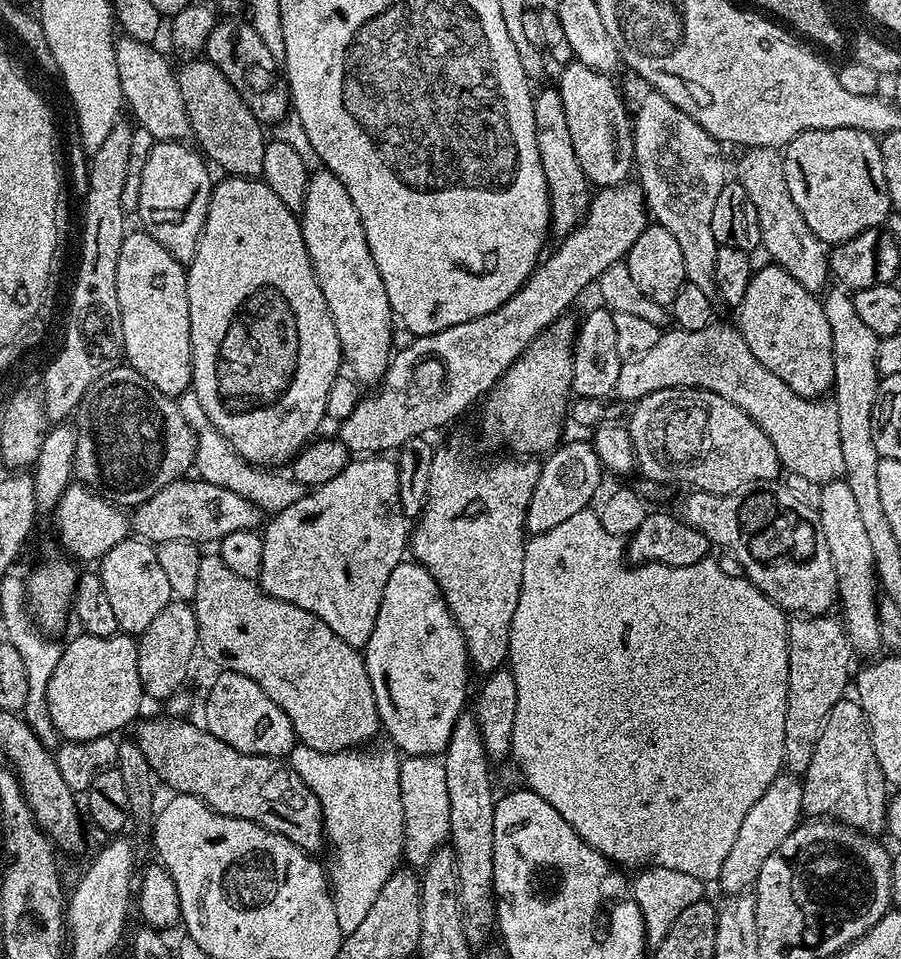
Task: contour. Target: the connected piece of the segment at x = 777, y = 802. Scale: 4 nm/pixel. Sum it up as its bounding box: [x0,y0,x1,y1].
[718,774,805,894]

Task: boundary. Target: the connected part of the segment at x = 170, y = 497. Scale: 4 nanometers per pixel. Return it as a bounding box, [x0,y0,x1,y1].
[130,478,260,546]

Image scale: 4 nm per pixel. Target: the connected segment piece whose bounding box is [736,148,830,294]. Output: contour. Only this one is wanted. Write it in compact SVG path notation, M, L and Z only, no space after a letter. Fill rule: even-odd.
M750 148L739 154L740 161L736 164L736 172L740 175L738 182L746 190L750 202L754 202L754 210L758 210L760 242L763 251L768 251L767 259L786 269L792 278L806 286L806 290L823 293L830 284L830 252L812 233L810 226L806 226L806 218L802 218L798 206L794 206L794 198L790 198L783 155L774 148Z

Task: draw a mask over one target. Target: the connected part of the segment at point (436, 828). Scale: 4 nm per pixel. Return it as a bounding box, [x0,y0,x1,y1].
[399,756,450,868]

